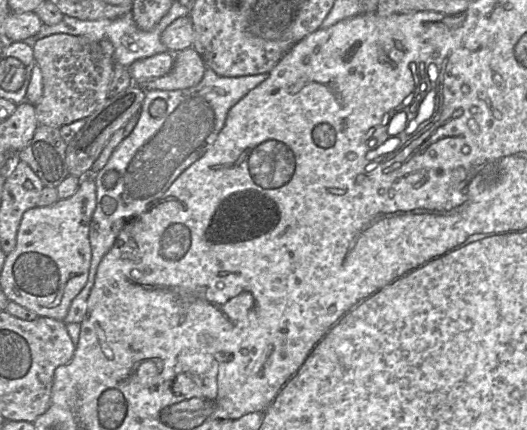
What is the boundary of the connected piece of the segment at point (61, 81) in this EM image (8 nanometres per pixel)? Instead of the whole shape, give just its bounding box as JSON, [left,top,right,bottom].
[32,33,115,128]

